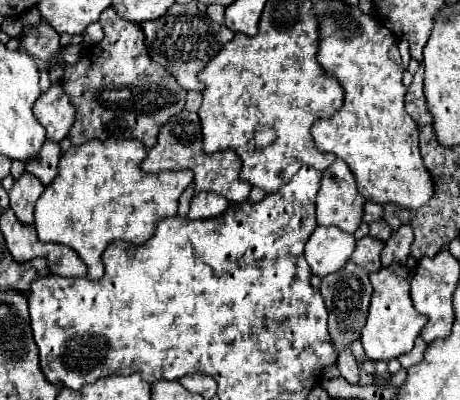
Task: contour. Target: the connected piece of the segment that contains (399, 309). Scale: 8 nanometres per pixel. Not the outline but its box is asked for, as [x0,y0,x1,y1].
[362,263,428,361]

